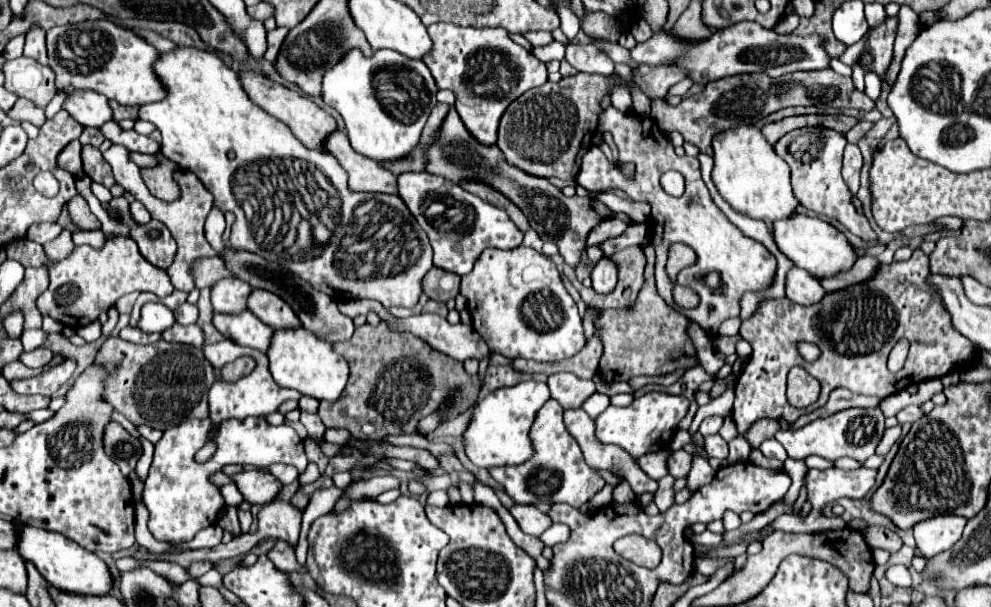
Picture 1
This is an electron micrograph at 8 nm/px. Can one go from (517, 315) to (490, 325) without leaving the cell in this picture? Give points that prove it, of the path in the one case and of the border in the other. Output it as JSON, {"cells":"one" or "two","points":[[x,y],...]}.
{"cells":"one","points":[[503,319]]}

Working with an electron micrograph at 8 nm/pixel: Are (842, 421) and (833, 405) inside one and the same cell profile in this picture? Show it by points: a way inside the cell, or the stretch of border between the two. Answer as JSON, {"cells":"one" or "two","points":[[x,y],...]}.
{"cells":"two","points":[[789,430],[799,430],[799,428],[819,418],[826,418],[849,408],[877,407]]}

